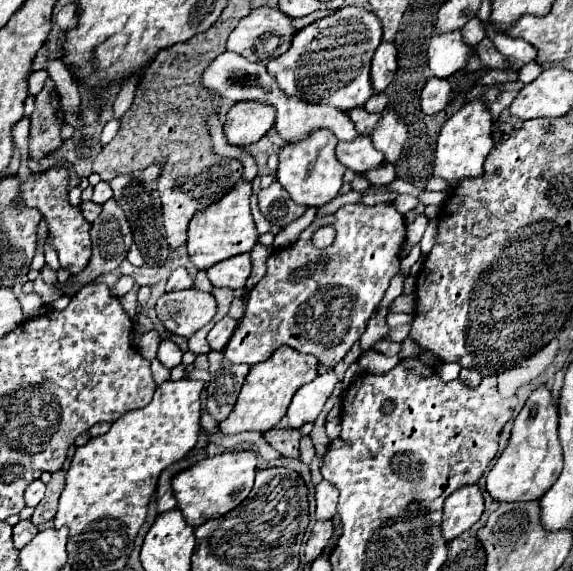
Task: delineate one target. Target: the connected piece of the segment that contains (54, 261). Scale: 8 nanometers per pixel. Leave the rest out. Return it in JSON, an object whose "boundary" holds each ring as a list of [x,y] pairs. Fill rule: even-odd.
{"boundary":[[[48,237],[45,243],[46,244],[44,245],[44,249],[46,264],[53,270],[57,271],[61,267],[58,260],[57,252],[54,250],[54,248],[52,248],[52,246],[50,246],[50,240],[48,240]]]}

